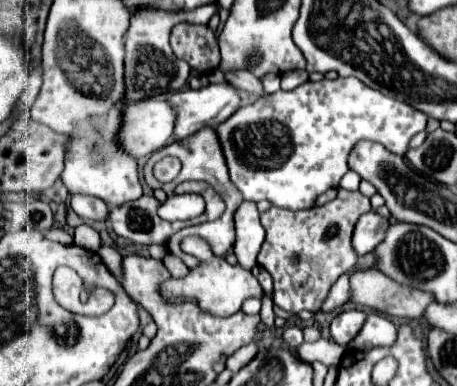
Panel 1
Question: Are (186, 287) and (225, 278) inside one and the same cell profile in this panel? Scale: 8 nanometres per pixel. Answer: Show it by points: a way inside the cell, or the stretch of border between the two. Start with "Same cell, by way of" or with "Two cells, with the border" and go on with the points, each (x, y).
Same cell, by way of (219, 286)

